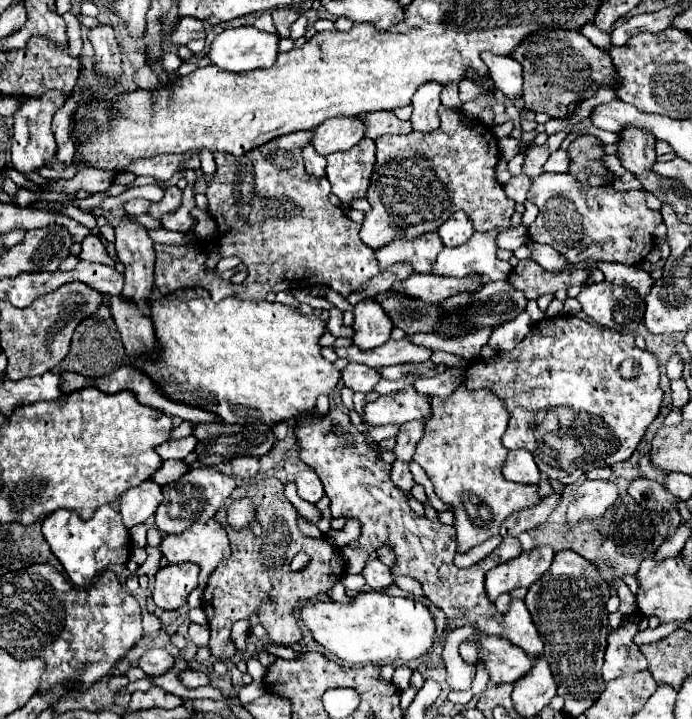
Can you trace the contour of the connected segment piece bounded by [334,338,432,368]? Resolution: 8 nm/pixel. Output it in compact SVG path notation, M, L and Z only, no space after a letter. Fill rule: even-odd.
M408 338L388 340L384 346L378 346L374 350L360 350L352 344L348 348L334 348L334 352L338 354L338 358L346 358L348 362L360 362L372 368L384 368L404 362L426 362L432 354L432 350L412 344Z

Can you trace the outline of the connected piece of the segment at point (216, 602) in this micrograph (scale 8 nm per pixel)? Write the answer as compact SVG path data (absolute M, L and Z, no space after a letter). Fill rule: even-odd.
M264 478L250 484L238 486L232 500L250 498L256 504L258 522L262 526L262 536L256 538L250 530L234 532L226 524L226 507L221 508L215 515L217 521L226 530L230 538L232 556L210 574L208 586L202 596L202 608L208 616L210 626L210 652L218 660L228 660L236 646L230 642L230 628L236 620L250 618L252 612L260 608L260 624L266 626L268 638L282 646L292 646L302 638L298 620L294 616L294 608L300 602L316 598L316 594L330 590L336 582L340 582L342 572L346 572L346 564L338 550L326 538L308 538L298 530L298 516L296 508L284 496L284 484L278 478ZM306 552L310 556L310 564L304 572L292 572L290 560L298 554Z

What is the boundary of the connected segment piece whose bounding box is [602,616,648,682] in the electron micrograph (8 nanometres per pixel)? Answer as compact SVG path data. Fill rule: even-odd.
M624 616L622 624L614 632L610 632L602 666L602 678L606 682L618 678L620 674L636 674L646 670L648 662L640 654L638 646L632 642L636 632L638 626L634 622L628 622L628 616Z

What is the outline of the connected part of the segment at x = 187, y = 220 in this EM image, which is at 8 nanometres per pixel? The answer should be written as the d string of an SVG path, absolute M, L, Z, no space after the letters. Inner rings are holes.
M184 188L184 206L176 214L168 214L162 218L162 228L174 230L174 232L188 232L194 224L194 218L190 216L190 210L194 208L194 196L188 194L188 188Z

